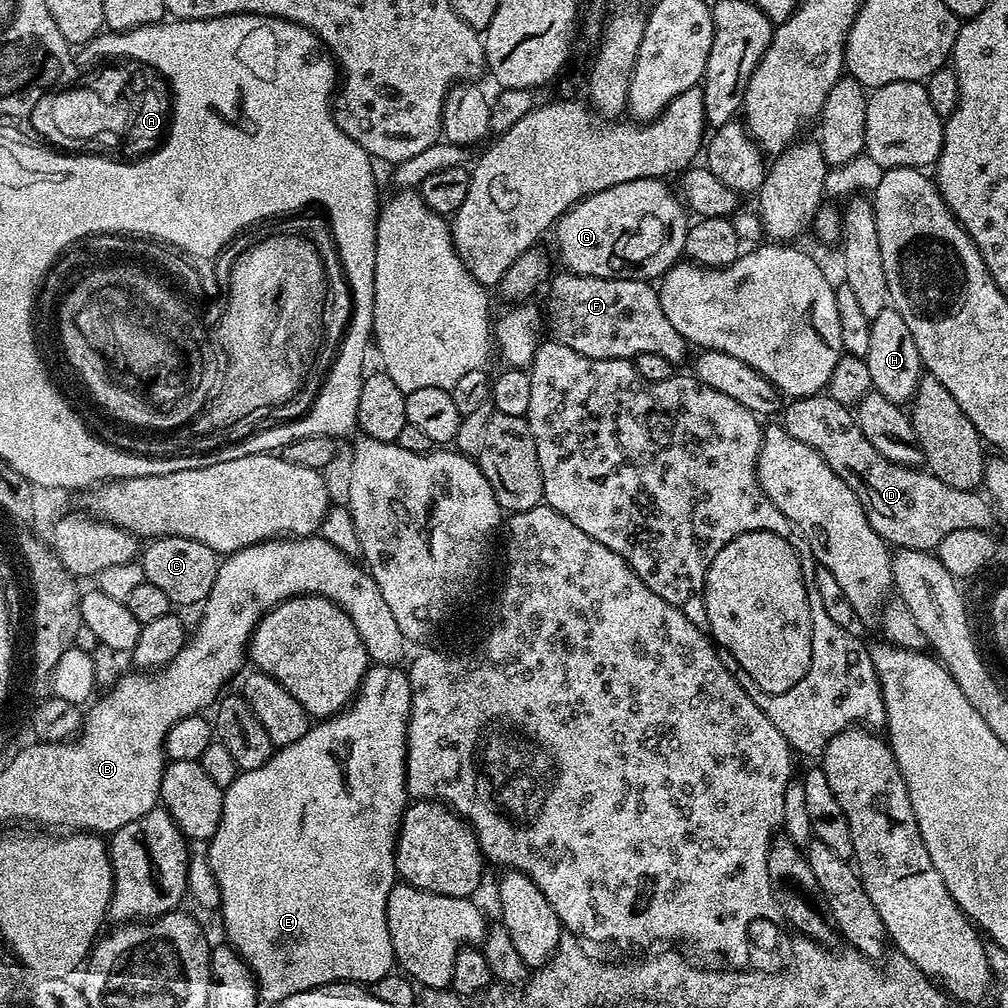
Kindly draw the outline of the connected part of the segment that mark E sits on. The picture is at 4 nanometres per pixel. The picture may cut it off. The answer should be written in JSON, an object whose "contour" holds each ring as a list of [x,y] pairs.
{"contour":[[[365,675],[364,683],[361,684],[360,691],[356,693],[349,707],[336,713],[335,716],[313,723],[305,736],[298,738],[293,744],[283,745],[279,750],[273,751],[265,764],[258,766],[257,769],[241,771],[234,783],[224,789],[220,825],[206,844],[208,865],[220,891],[219,913],[227,943],[231,944],[236,953],[247,962],[248,968],[256,978],[261,1001],[275,1002],[302,990],[337,982],[355,982],[361,986],[368,986],[393,971],[396,951],[392,949],[388,929],[388,896],[398,880],[396,837],[406,807],[406,753],[410,704],[407,699],[395,700],[392,696],[408,695],[407,675],[384,677]]]}

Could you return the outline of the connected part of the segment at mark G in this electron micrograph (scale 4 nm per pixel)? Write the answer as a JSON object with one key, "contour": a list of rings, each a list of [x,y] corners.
{"contour":[[[667,179],[659,180],[635,180],[634,182],[622,182],[618,186],[610,186],[606,190],[602,190],[598,194],[590,194],[584,200],[579,200],[576,205],[568,209],[554,225],[554,233],[556,232],[556,244],[560,252],[560,260],[565,264],[563,266],[569,273],[574,275],[592,275],[594,278],[604,279],[634,279],[645,280],[649,282],[659,281],[664,273],[671,270],[681,257],[684,256],[684,247],[686,246],[686,234],[690,227],[689,209],[686,207],[683,199],[674,191]]]}

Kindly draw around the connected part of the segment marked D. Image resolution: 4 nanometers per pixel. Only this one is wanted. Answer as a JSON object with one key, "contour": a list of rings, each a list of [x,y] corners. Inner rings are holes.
{"contour":[[[827,394],[798,396],[789,404],[792,405],[789,408],[787,405],[782,412],[782,427],[790,434],[790,438],[798,438],[798,442],[806,442],[806,446],[822,454],[826,466],[830,466],[830,470],[834,470],[834,474],[838,474],[838,478],[842,478],[842,482],[846,482],[846,486],[850,486],[850,490],[858,494],[858,502],[862,502],[862,510],[870,526],[874,526],[876,533],[893,549],[909,548],[923,552],[935,550],[942,538],[946,538],[946,534],[953,530],[989,527],[988,523],[994,517],[994,512],[989,501],[983,495],[979,496],[979,491],[954,490],[954,486],[946,486],[942,478],[933,476],[927,470],[908,468],[904,464],[895,464],[882,458],[882,454],[878,454],[878,450],[870,446],[866,434],[862,434],[862,430],[856,425],[853,413],[845,405],[834,402],[834,398]]]}

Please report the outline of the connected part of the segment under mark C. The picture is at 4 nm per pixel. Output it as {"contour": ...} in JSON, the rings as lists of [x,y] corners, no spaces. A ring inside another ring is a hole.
{"contour":[[[157,536],[143,545],[142,555],[138,563],[144,571],[144,579],[149,580],[158,590],[164,591],[173,606],[180,604],[203,605],[214,586],[214,578],[220,569],[220,560],[210,546],[202,542],[194,542],[194,538],[178,538],[177,536]]]}

